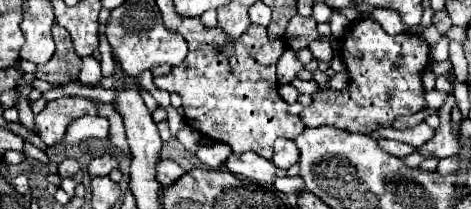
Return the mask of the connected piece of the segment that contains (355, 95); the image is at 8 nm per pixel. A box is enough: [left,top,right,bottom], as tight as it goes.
[300,16,430,134]

